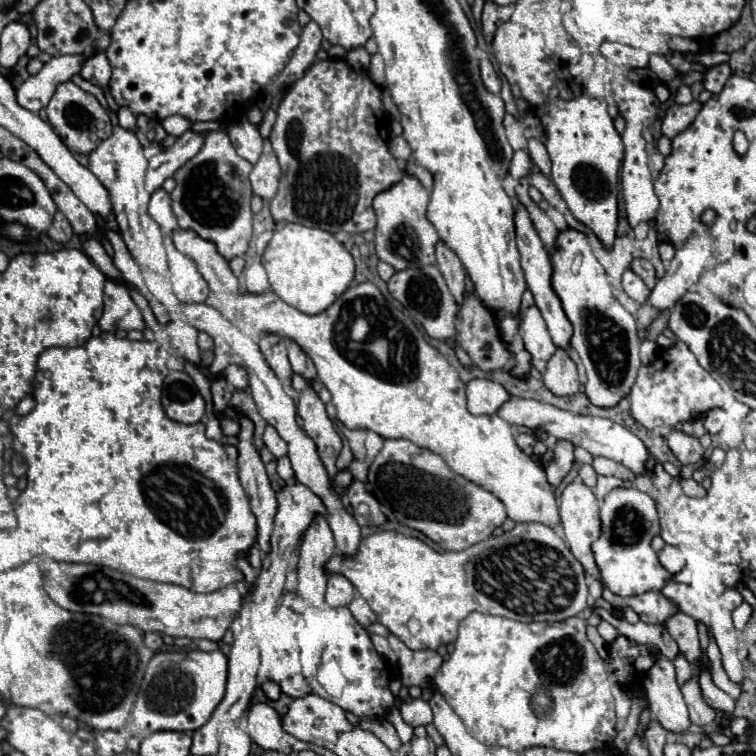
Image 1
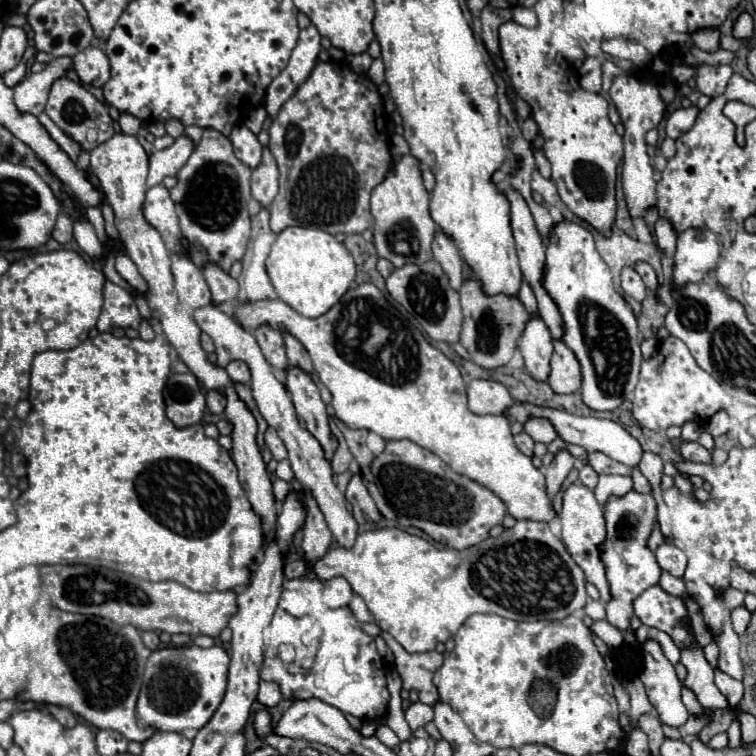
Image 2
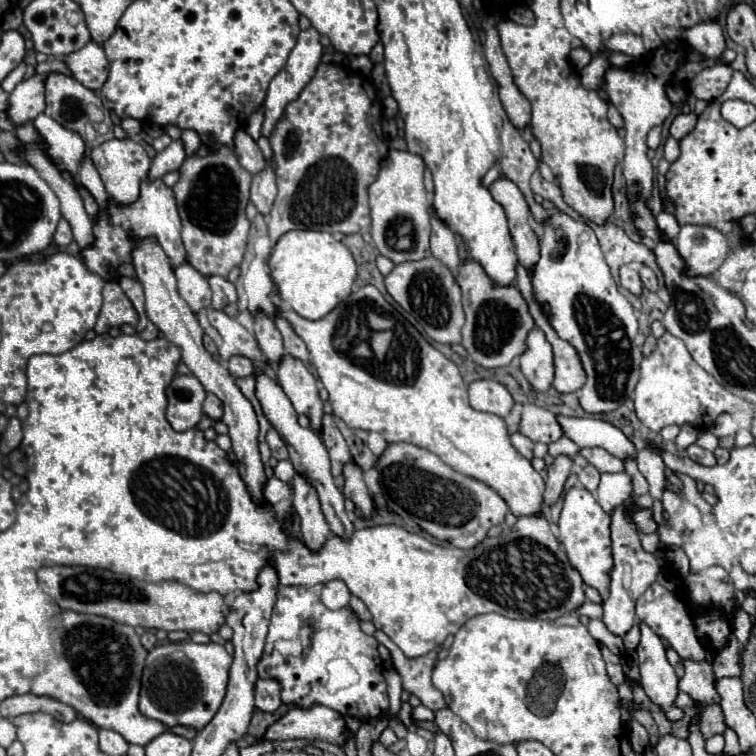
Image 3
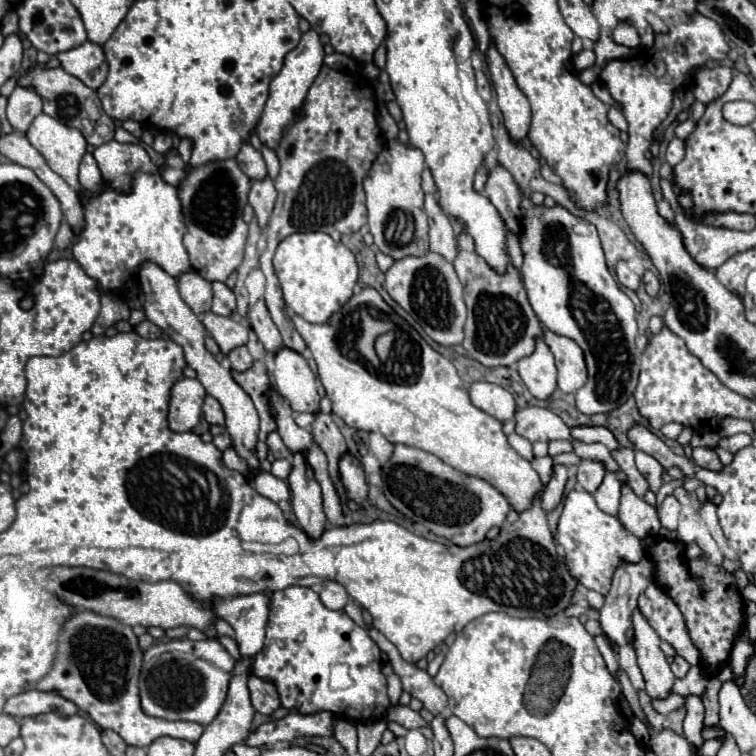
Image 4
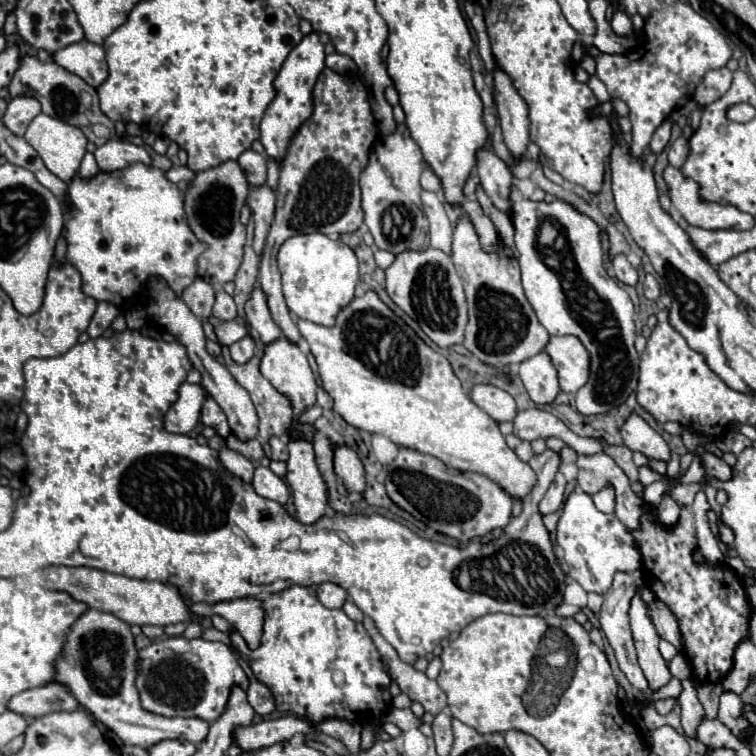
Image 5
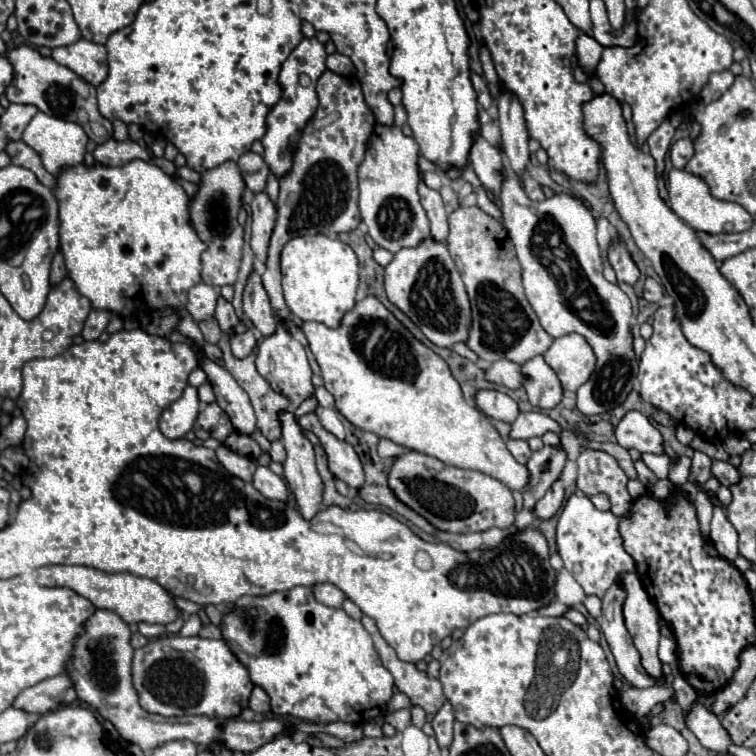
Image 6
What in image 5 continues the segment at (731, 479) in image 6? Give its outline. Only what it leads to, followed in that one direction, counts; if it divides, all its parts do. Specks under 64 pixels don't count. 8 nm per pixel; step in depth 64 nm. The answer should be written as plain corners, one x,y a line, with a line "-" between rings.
702,450
702,464
708,476
714,476
718,480
732,478
732,468
718,456
714,456
710,450

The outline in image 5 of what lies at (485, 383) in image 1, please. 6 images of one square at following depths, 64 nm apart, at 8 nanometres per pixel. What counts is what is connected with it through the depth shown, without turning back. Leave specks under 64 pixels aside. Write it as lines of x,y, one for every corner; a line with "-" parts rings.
476,384
470,390
470,398
496,422
514,420
514,416
518,412
514,398
508,392
496,388
492,384

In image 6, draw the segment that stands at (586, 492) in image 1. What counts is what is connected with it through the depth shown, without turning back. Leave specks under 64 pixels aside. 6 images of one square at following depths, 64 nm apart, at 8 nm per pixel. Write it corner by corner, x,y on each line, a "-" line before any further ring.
572,494
558,518
556,532
558,552
564,560
564,566
574,576
574,580
584,588
586,594
594,594
598,598
616,582
620,572
636,570
636,562
624,550
622,536
618,532
618,518
612,512
598,510
588,496

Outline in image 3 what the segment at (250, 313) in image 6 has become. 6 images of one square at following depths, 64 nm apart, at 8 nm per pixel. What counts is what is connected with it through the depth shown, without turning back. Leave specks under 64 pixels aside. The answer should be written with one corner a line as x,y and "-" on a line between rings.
264,312
254,314
254,334
256,334
256,340
258,340
260,350
266,356
266,360
278,364
280,356
284,356
282,334
278,332
276,324

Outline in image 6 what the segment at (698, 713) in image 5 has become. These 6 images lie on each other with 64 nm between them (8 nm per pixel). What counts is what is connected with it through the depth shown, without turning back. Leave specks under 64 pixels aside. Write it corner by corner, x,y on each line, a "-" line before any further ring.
674,676
674,680
672,680
672,684
674,684
674,690
676,690
676,702
682,706
682,714
684,714
684,718
688,716
688,712
690,712
690,708
694,706
694,702
696,702
696,690
684,680
684,676

